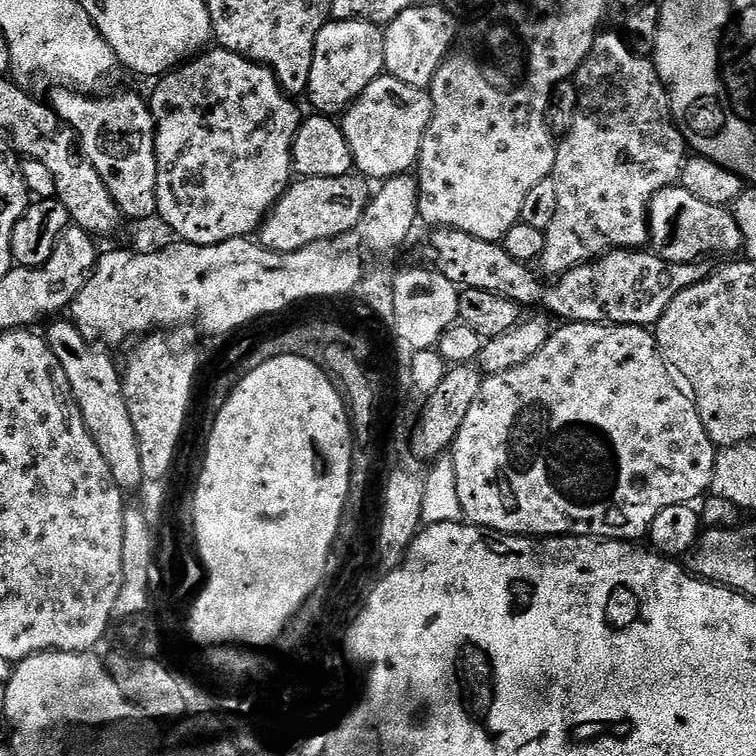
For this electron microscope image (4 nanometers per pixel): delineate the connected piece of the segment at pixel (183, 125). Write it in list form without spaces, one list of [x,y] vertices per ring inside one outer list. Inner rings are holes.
[[[219,46],[205,50],[180,67],[173,68],[171,72],[159,77],[155,84],[156,89],[153,90],[152,96],[150,95],[150,107],[152,116],[156,119],[156,165],[158,166],[156,216],[164,219],[165,226],[176,235],[173,237],[179,238],[185,244],[214,246],[230,238],[251,237],[264,223],[272,207],[282,198],[288,185],[293,183],[292,147],[302,119],[302,113],[296,109],[297,101],[281,88],[270,68],[264,67],[263,64],[255,64],[245,56],[239,56]]]

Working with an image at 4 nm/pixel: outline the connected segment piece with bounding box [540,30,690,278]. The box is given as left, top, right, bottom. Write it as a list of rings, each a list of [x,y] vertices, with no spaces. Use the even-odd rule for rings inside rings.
[[[607,30],[601,31],[596,37],[590,54],[580,65],[580,71],[576,73],[574,80],[579,88],[580,109],[576,112],[576,121],[572,127],[572,132],[559,141],[556,149],[555,165],[552,167],[550,178],[555,182],[558,207],[557,213],[554,214],[554,222],[550,224],[545,232],[547,242],[544,247],[544,255],[540,259],[541,271],[546,274],[549,272],[552,278],[559,278],[569,270],[603,256],[607,251],[624,248],[638,250],[645,247],[650,240],[648,209],[651,202],[662,189],[673,187],[680,180],[681,173],[690,155],[689,149],[686,147],[684,134],[677,127],[676,118],[672,114],[672,102],[668,99],[668,85],[656,73],[655,63],[647,56],[639,56],[623,35],[615,36],[614,33],[607,32]]]

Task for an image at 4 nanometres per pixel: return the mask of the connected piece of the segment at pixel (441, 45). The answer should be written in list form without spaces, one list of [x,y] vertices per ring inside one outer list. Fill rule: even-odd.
[[[436,2],[398,14],[398,18],[394,18],[394,22],[383,29],[384,72],[398,78],[398,82],[406,82],[406,86],[431,89],[438,70],[457,43],[456,24],[457,17],[449,14]]]

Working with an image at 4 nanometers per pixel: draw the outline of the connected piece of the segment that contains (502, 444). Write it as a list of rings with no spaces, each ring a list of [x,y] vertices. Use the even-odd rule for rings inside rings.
[[[564,322],[559,326],[561,328],[552,337],[544,340],[542,350],[538,350],[530,362],[522,362],[522,366],[514,366],[514,370],[485,375],[482,390],[478,390],[478,398],[474,398],[466,419],[462,421],[462,430],[458,430],[458,438],[450,449],[450,458],[458,478],[458,502],[462,502],[464,520],[508,536],[594,536],[601,540],[643,541],[643,536],[645,539],[652,531],[654,518],[658,518],[666,506],[692,504],[703,492],[711,489],[717,445],[706,434],[702,418],[698,418],[696,401],[678,383],[673,369],[656,345],[655,335],[648,328],[575,322]]]

